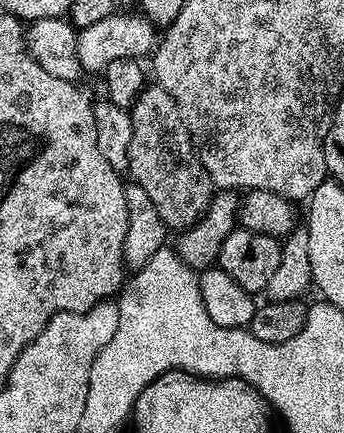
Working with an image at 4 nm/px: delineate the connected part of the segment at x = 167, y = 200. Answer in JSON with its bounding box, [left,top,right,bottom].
[127,85,214,231]

